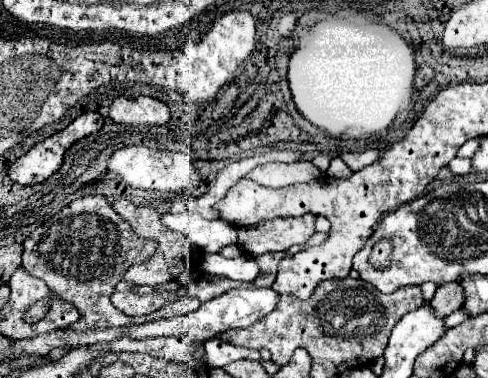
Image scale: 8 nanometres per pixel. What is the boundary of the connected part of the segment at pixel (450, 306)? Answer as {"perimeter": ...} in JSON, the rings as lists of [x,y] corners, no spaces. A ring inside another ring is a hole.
{"perimeter":[[[455,283],[439,285],[429,305],[437,317],[447,317],[463,307],[463,289],[459,289],[459,285]]]}

